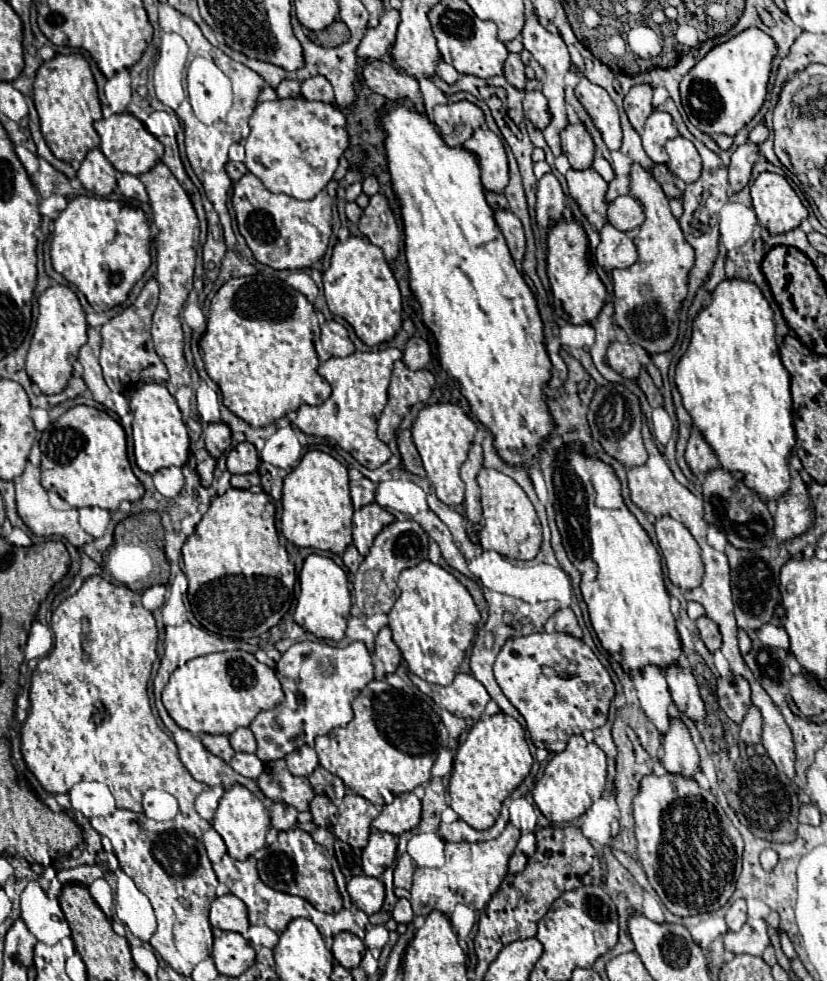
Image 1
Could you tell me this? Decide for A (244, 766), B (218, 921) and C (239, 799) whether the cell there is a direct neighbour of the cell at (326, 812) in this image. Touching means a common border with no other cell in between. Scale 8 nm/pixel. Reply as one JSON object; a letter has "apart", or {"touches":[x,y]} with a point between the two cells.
{"A":"apart","B":"apart","C":"apart"}

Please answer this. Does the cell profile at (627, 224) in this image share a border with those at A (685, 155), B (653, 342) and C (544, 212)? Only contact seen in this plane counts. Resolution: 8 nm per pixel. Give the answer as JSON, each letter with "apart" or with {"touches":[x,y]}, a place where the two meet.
{"A":"apart","B":{"touches":[642,210]},"C":"apart"}

